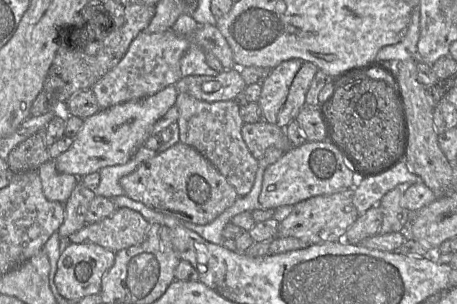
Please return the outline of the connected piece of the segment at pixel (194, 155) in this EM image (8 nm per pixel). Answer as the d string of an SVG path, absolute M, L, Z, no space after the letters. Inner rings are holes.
M178 143L143 162L119 181L124 194L164 215L206 225L232 206L239 197L225 177L197 150Z

